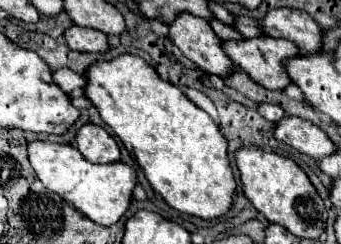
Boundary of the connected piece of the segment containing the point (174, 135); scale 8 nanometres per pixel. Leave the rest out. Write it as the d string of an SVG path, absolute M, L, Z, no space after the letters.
M121 54L109 62L99 60L87 68L85 76L87 86L83 88L83 94L99 110L103 122L111 126L111 130L125 144L151 188L161 194L171 208L205 220L223 216L229 210L231 196L235 192L235 178L227 160L227 140L209 114L199 110L177 86L161 80L155 68L135 54Z

